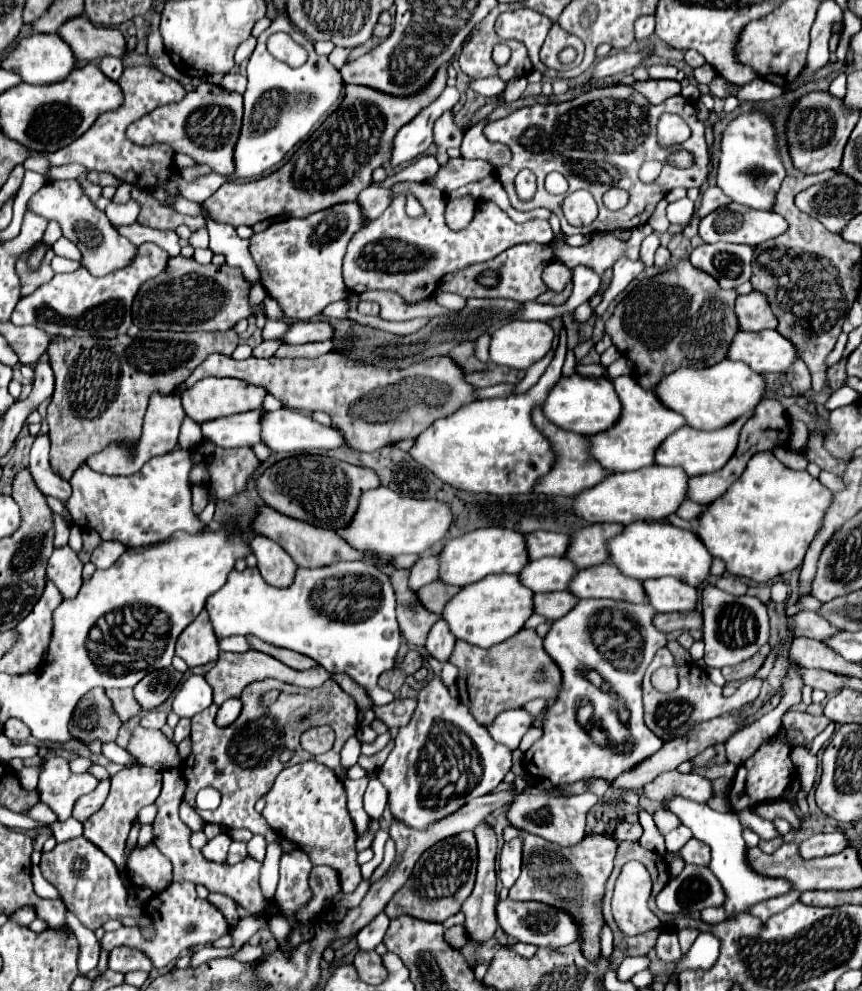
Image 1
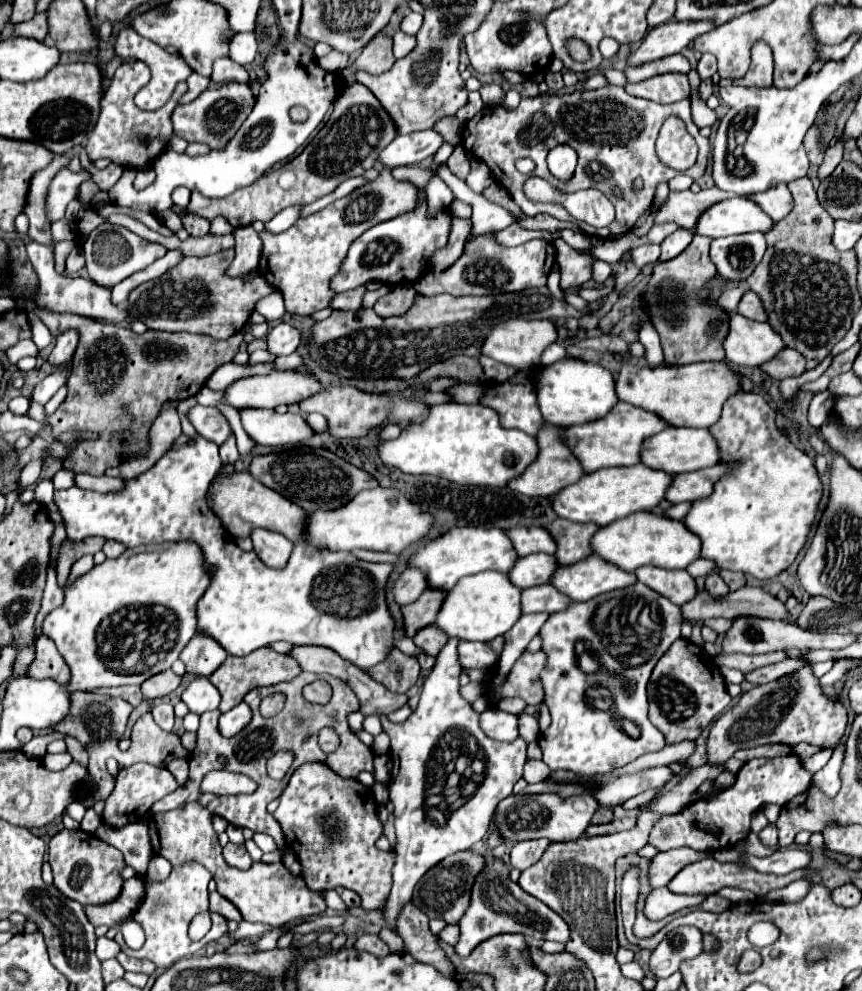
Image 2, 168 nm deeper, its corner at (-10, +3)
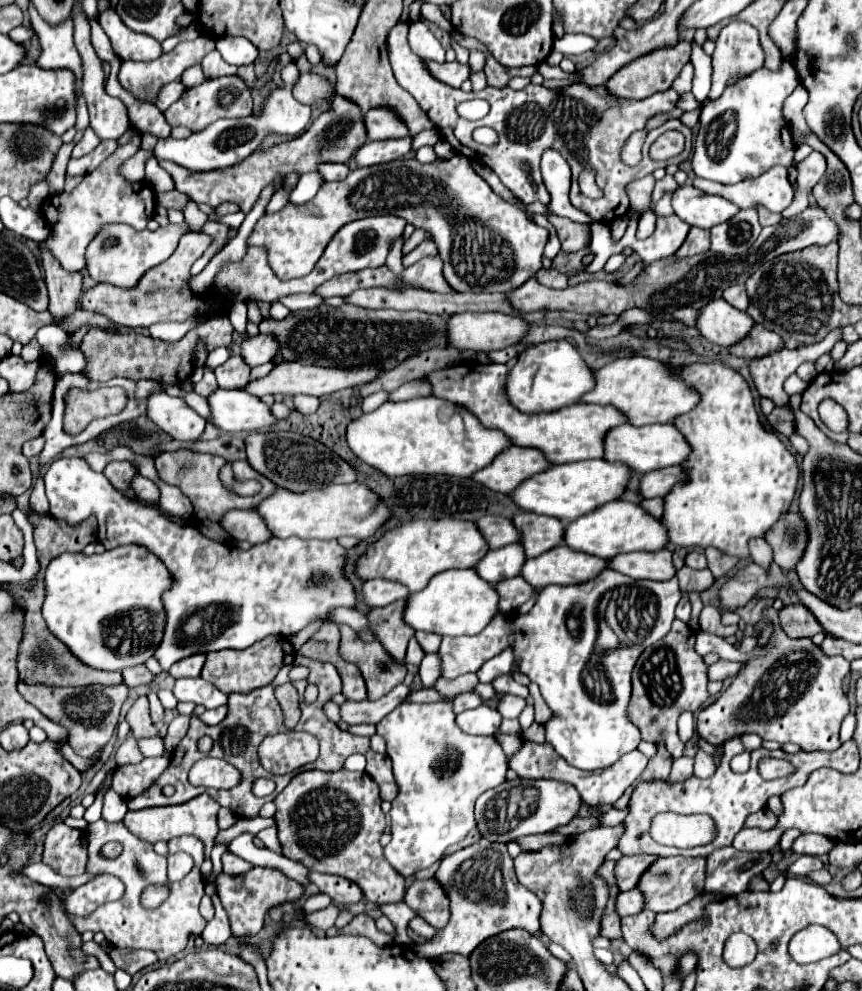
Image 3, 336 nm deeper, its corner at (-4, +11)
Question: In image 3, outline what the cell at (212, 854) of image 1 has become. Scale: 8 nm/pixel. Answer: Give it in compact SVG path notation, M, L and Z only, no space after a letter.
M226 851L222 855L222 865L224 865L224 873L230 873L230 875L240 875L240 873L246 873L248 869L252 869L252 863L240 859L238 855Z

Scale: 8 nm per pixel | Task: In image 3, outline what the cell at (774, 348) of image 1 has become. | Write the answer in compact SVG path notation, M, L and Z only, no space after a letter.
M714 299L702 307L696 323L698 331L718 347L730 347L738 341L744 341L754 325L754 319L746 311L734 309L722 299Z

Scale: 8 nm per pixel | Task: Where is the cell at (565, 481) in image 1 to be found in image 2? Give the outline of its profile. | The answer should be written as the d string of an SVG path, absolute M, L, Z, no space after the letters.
M546 425L540 431L538 455L528 465L528 469L524 469L524 473L520 473L512 481L508 481L508 487L512 491L522 493L526 497L550 497L550 495L558 493L560 489L564 489L566 485L572 485L574 481L578 481L582 477L584 471L580 469L580 465L576 465L576 457L572 457L572 453L568 453L568 449L564 449L564 445L560 445L558 433L560 433L560 427L554 427L554 425Z

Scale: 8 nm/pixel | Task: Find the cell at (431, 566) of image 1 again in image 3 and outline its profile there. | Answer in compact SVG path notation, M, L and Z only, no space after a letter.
M370 579L364 583L364 601L370 607L384 607L392 601L404 599L410 591L406 585L398 581L386 581L386 579Z

